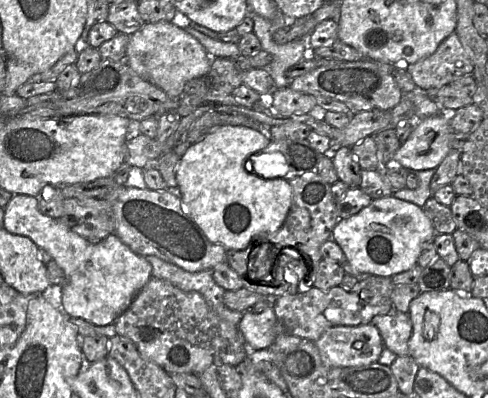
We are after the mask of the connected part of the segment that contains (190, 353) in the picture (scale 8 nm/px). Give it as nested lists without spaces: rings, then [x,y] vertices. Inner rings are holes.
[[[151,278],[130,306],[114,322],[115,332],[131,340],[140,355],[168,373],[199,375],[210,365],[238,366],[250,355],[250,346],[238,327],[218,316],[198,292],[183,291],[167,280]]]

